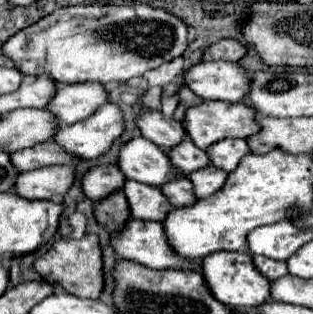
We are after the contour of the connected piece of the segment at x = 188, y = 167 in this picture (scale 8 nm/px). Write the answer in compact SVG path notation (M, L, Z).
M186 137L186 141L182 141L182 145L176 145L174 149L168 149L168 157L170 161L174 161L174 165L178 165L178 169L182 169L182 173L192 173L200 167L210 165L206 151L198 149L190 137Z

